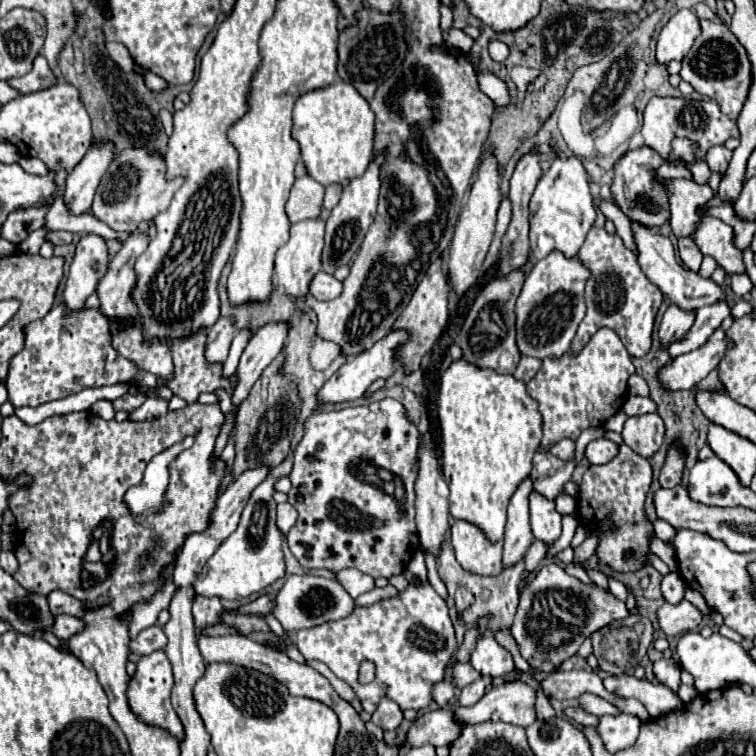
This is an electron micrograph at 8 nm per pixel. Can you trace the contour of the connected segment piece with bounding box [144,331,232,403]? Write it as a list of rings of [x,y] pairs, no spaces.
[[[196,333],[196,337],[188,337],[188,341],[176,341],[176,345],[170,345],[172,357],[174,357],[174,379],[172,381],[156,381],[156,377],[144,377],[144,385],[166,385],[172,389],[174,395],[186,399],[188,403],[196,403],[200,393],[212,393],[218,387],[224,387],[228,393],[232,393],[232,381],[222,379],[222,365],[208,365],[204,361],[204,333]]]

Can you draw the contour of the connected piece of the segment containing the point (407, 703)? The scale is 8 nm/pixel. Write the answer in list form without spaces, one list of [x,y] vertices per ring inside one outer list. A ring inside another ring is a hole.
[[[422,551],[414,553],[408,569],[420,585],[410,583],[392,599],[378,601],[370,607],[356,607],[352,615],[344,619],[296,633],[298,651],[308,661],[326,663],[338,679],[346,681],[362,701],[366,713],[374,713],[384,695],[398,703],[402,711],[426,709],[434,701],[434,685],[446,677],[446,669],[458,647],[446,601],[428,585]],[[364,659],[370,659],[376,665],[376,679],[368,685],[358,683],[358,667]]]

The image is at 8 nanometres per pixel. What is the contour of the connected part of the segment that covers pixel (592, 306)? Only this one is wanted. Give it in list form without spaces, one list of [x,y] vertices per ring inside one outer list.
[[[592,227],[576,257],[590,271],[590,279],[584,287],[586,315],[576,329],[576,337],[572,339],[572,351],[578,353],[588,343],[592,333],[600,327],[608,327],[618,333],[632,357],[646,355],[652,345],[652,327],[656,311],[662,303],[662,293],[644,275],[636,255],[624,247],[618,235],[610,235],[602,227]]]

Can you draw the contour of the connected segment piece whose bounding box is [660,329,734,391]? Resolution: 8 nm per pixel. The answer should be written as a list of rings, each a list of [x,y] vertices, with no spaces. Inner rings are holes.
[[[718,329],[702,347],[672,359],[666,367],[660,369],[660,381],[666,389],[692,389],[700,383],[726,355],[734,343],[726,337],[724,329]]]

